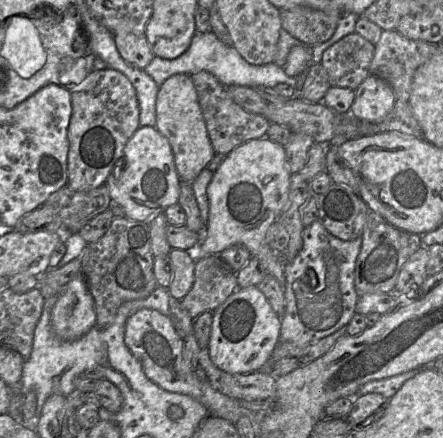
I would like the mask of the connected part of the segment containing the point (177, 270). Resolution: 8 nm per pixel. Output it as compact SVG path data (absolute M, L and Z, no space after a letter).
M171 249L168 255L173 266L173 277L168 288L169 294L182 300L193 286L196 261L186 250Z

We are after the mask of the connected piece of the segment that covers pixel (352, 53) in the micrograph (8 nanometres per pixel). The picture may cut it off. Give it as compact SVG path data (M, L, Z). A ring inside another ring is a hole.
M354 32L328 47L320 64L328 74L331 86L355 90L370 74L374 45Z

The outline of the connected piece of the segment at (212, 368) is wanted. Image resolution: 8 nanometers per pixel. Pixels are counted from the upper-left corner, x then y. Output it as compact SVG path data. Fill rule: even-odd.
M208 347L200 348L198 364L211 386L231 398L254 401L273 399L275 396L276 379L269 373L255 371L246 374L229 374L224 372L211 363Z

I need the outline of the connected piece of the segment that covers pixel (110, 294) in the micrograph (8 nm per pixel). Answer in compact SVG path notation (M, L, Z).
M128 217L114 218L107 232L98 241L87 243L81 255L82 275L93 297L97 325L109 327L118 308L125 302L148 297L158 283L153 271L149 225Z

